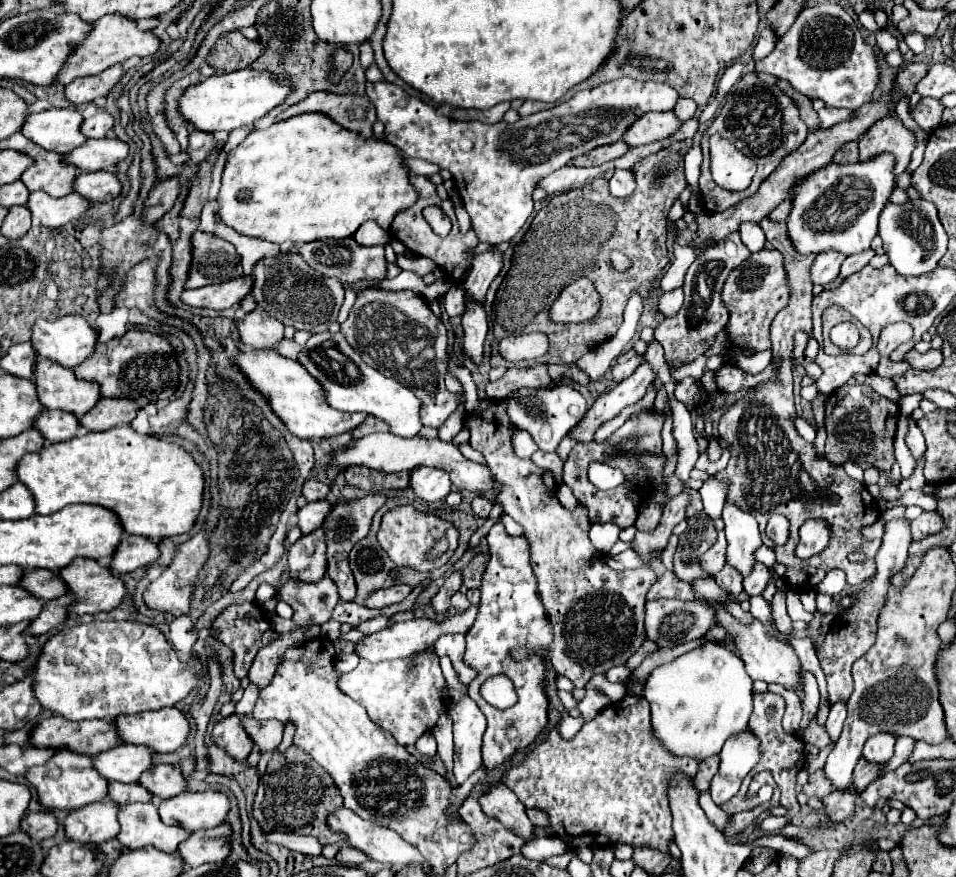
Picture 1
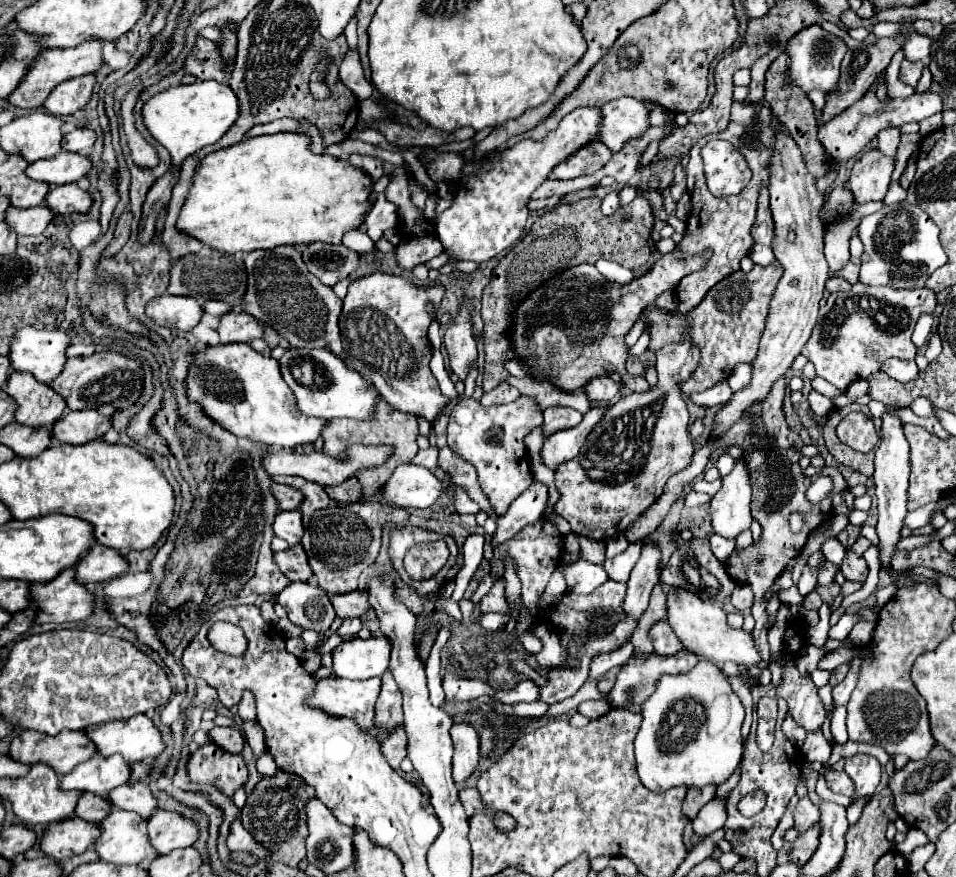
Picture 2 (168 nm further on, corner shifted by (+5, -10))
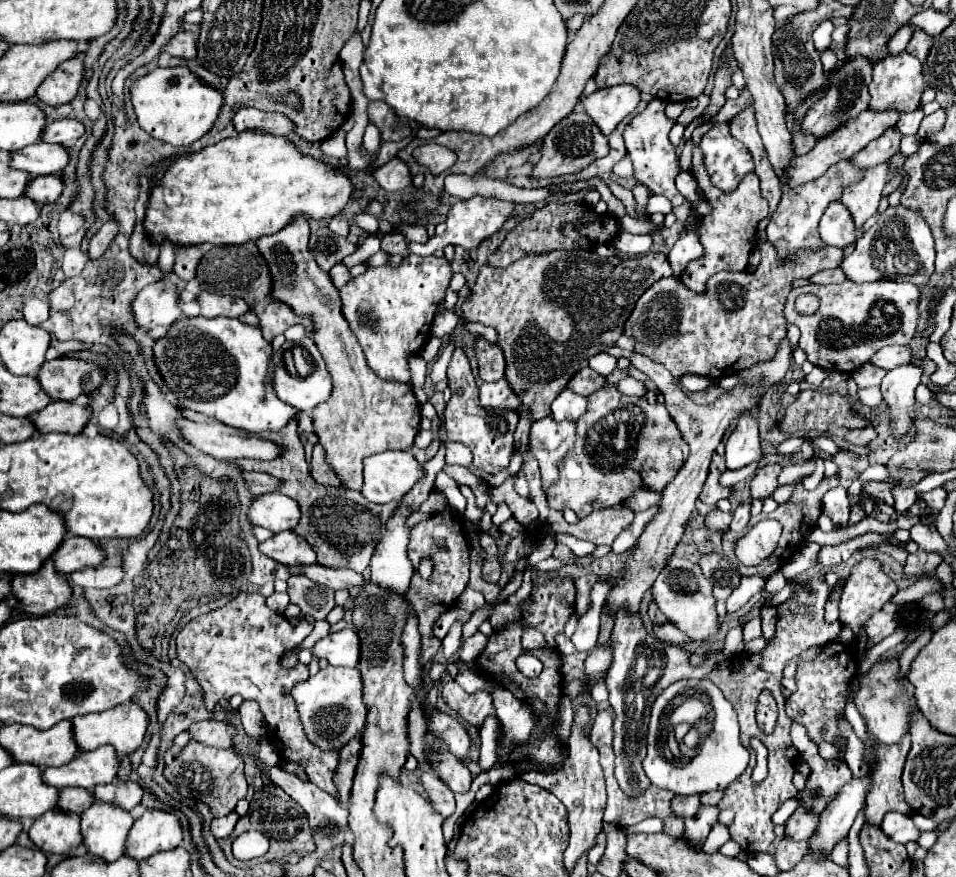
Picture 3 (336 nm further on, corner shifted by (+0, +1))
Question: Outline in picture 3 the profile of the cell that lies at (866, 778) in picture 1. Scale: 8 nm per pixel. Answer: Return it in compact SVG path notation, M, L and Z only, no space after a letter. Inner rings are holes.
M792 723L790 737L792 737L792 744L797 748L799 755L810 765L810 775L808 775L806 787L802 791L798 791L796 799L798 799L800 807L804 807L806 811L820 813L830 803L830 799L836 797L838 789L842 789L842 785L846 785L852 779L852 773L846 763L822 759L818 754L817 745L810 737L806 737L806 729L802 725Z

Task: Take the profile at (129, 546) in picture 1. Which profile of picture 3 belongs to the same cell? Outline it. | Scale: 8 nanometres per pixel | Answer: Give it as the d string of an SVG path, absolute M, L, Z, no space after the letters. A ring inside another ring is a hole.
M66 533L58 551L54 551L54 567L60 575L68 575L72 571L94 567L104 561L104 551L90 539Z

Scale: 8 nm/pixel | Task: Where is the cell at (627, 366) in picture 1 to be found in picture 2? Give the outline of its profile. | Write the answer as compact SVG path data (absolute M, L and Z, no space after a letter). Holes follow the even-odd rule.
M597 378L585 386L585 392L595 402L611 402L621 392L621 384L611 378Z

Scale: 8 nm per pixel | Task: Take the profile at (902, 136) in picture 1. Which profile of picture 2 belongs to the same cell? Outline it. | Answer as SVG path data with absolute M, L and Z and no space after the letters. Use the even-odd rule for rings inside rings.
M871 148L863 156L859 156L851 170L851 178L847 182L857 204L883 200L891 184L893 168L895 168L895 158L881 154L879 148Z

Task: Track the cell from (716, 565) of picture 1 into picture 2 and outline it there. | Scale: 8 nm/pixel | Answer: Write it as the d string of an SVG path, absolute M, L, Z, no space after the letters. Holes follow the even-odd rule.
M713 534L709 540L711 540L711 552L717 556L719 562L725 564L729 560L733 548L735 548L735 542L733 540L727 540L727 538L721 538L717 534Z

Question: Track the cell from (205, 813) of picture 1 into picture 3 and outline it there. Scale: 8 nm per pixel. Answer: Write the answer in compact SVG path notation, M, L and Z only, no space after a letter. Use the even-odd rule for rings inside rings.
M144 811L144 815L134 821L128 841L126 855L142 861L158 851L170 851L182 843L182 829L178 817L170 811Z

